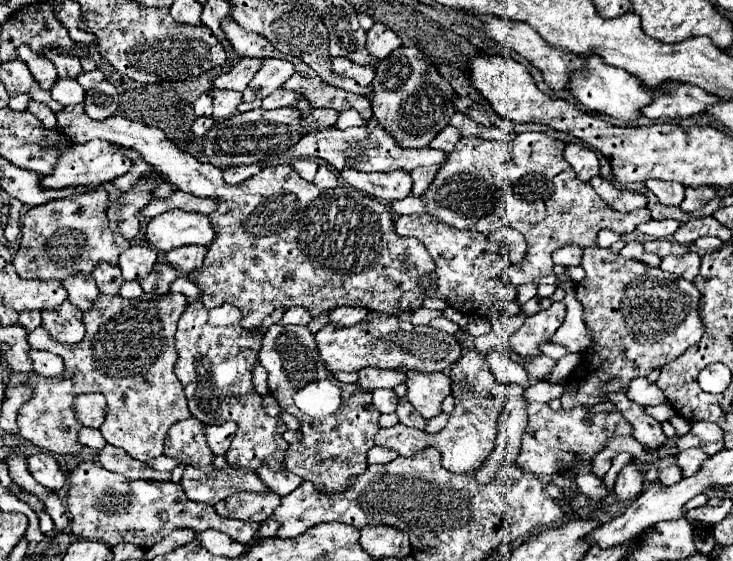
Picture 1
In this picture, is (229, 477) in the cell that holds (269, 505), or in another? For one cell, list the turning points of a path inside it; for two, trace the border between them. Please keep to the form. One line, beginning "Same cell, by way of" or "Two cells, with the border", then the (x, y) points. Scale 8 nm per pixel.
Two cells, with the border (214, 507), (220, 500), (224, 500), (224, 498), (228, 498), (228, 496), (238, 492), (266, 493), (269, 491)

